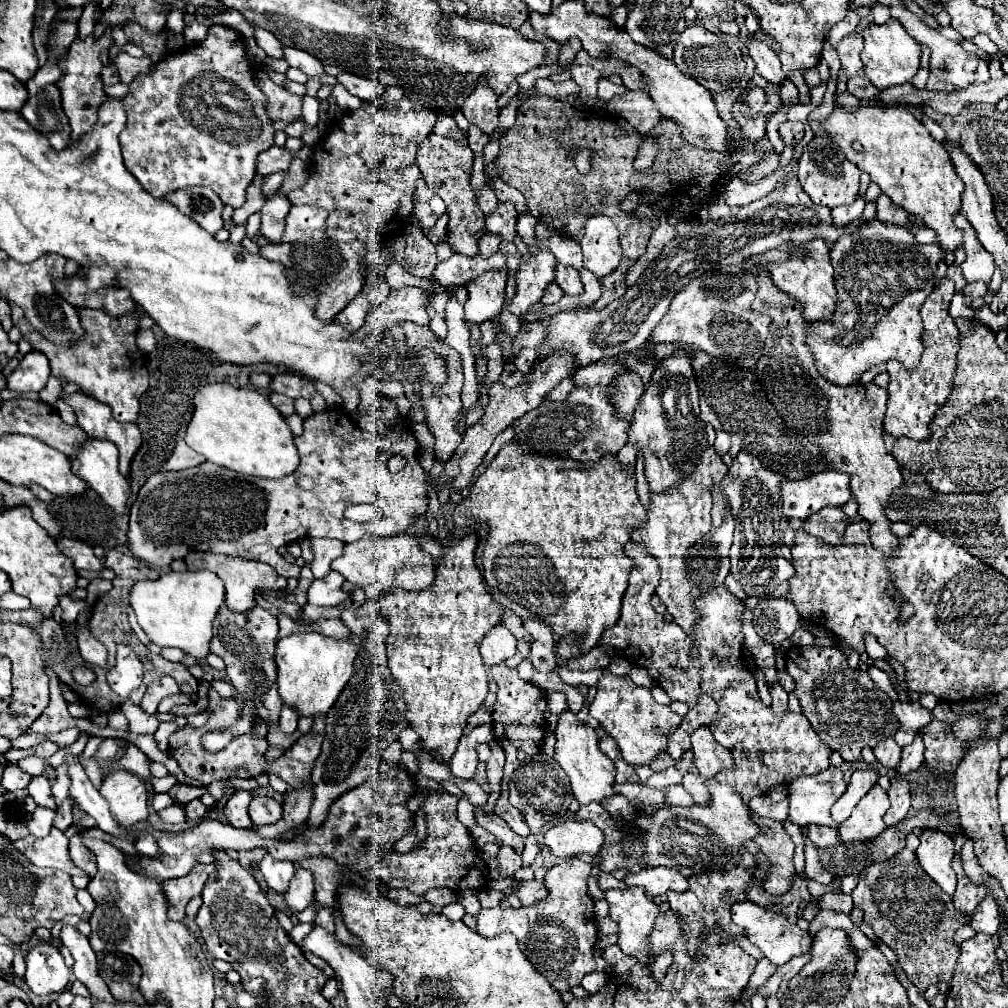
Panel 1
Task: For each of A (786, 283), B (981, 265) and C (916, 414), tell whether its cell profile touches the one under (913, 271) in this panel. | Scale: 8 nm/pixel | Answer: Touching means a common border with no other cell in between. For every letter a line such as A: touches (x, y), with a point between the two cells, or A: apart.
A: touches (834, 287)
B: apart
C: touches (920, 336)

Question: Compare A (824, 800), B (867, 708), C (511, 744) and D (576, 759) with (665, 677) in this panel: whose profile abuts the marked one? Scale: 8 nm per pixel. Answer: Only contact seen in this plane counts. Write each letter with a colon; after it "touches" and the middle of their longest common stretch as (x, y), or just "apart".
A: touches (810, 774)
B: touches (816, 732)
C: apart
D: apart

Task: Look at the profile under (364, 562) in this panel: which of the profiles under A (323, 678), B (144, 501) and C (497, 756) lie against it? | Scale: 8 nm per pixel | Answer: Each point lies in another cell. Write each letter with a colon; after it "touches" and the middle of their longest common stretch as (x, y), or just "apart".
A: apart
B: touches (375, 536)
C: apart

